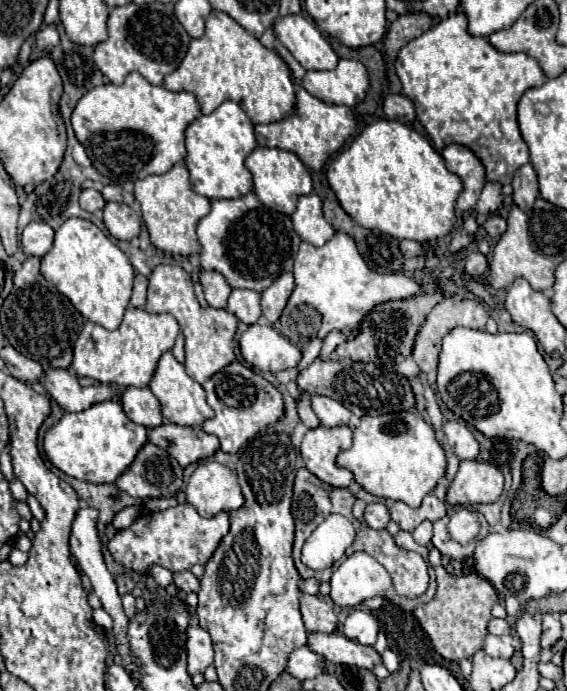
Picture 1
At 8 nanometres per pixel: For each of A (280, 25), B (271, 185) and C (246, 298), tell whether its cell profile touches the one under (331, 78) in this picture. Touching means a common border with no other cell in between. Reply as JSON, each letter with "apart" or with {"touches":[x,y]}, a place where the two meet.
{"A":{"touches":[324,69]},"B":"apart","C":"apart"}

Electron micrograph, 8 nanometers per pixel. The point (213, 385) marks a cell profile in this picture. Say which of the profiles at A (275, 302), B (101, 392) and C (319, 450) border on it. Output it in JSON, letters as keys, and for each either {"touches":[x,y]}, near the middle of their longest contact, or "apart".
{"A":"apart","B":"apart","C":"apart"}

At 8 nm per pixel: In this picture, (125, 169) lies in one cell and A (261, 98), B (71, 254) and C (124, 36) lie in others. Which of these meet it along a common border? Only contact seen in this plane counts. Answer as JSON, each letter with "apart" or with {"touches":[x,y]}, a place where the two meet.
{"A":{"touches":[185,91]},"B":"apart","C":{"touches":[140,74]}}

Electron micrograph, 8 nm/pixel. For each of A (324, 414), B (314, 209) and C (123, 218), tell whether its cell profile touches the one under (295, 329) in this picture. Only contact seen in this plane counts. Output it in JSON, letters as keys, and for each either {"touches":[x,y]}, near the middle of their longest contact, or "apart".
{"A":"apart","B":{"touches":[320,245]},"C":"apart"}

